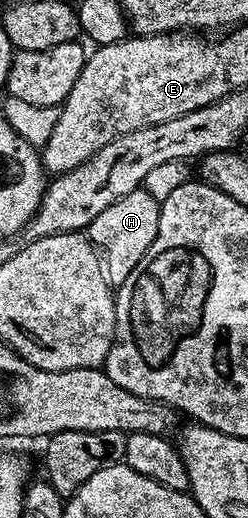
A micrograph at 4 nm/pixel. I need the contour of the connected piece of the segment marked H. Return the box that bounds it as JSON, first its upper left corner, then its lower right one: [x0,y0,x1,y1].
[85,186,160,290]

